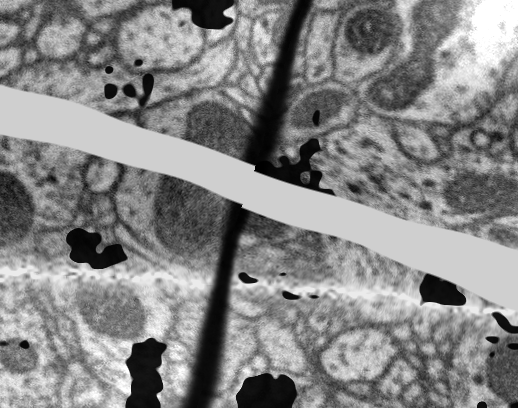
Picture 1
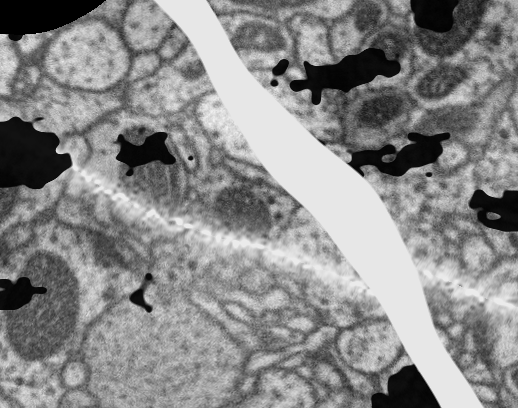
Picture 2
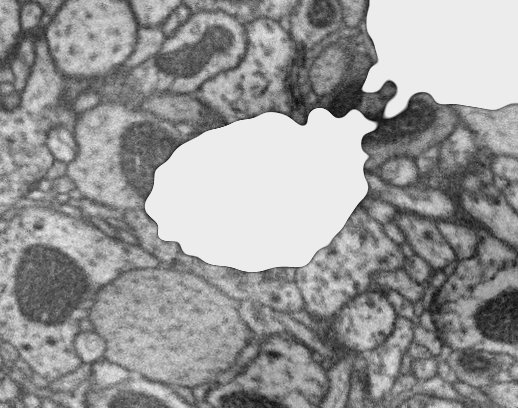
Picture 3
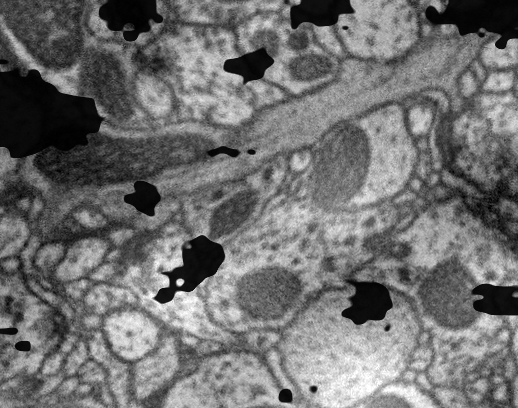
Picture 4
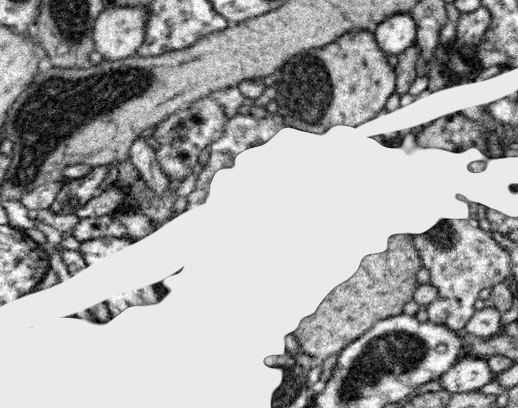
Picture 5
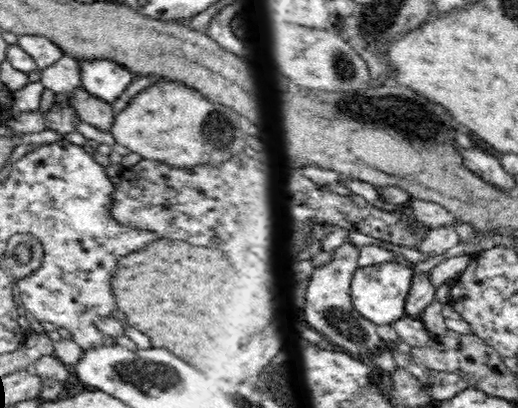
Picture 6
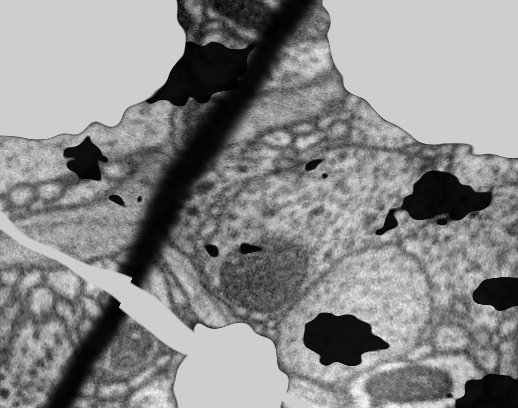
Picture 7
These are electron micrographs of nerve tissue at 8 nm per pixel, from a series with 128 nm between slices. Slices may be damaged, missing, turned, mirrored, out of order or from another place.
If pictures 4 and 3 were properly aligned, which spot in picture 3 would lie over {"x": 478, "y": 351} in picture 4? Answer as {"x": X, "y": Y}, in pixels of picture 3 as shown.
{"x": 22, "y": 345}

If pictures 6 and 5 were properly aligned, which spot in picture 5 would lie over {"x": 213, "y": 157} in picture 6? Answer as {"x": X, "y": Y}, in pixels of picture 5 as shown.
{"x": 316, "y": 113}

